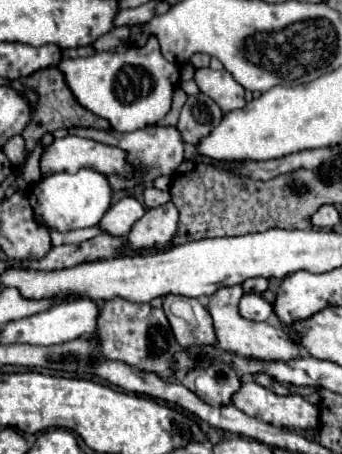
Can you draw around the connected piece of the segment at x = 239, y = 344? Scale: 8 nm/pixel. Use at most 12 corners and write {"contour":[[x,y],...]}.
{"contour":[[243,287],[209,297],[219,347],[253,361],[291,361],[283,327],[239,315]]}

